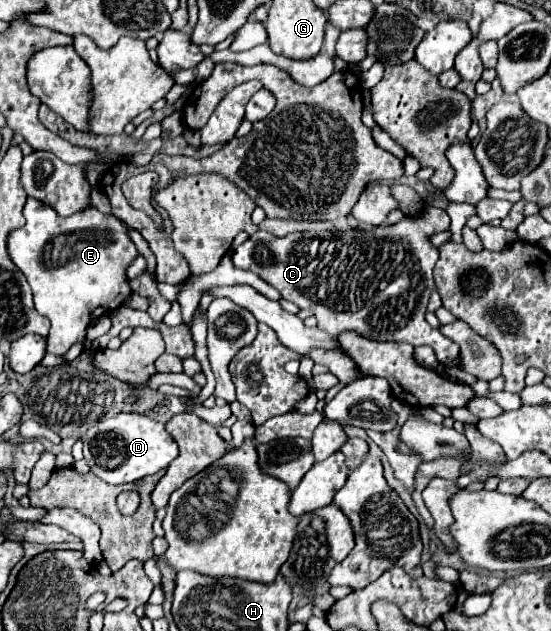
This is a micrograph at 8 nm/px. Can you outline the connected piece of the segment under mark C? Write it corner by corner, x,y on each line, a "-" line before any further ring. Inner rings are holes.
426,204
422,210
404,216
396,224
380,224
372,228
354,228
354,230
332,230
328,232
326,238
306,236
300,232
278,238
270,232
258,230
234,250
232,262
240,270
250,270
258,274
262,280
272,284
282,298
294,302
298,308
310,310
318,320
318,328
328,332
332,340
338,340
342,332
352,330
376,342
406,342
412,346
426,344
434,348
442,364
456,366
458,346
450,338
446,338
440,330
434,330
424,318
428,298
434,290
432,270
438,260
438,250
430,242
430,236
448,230
448,226
450,226
448,214
442,208

